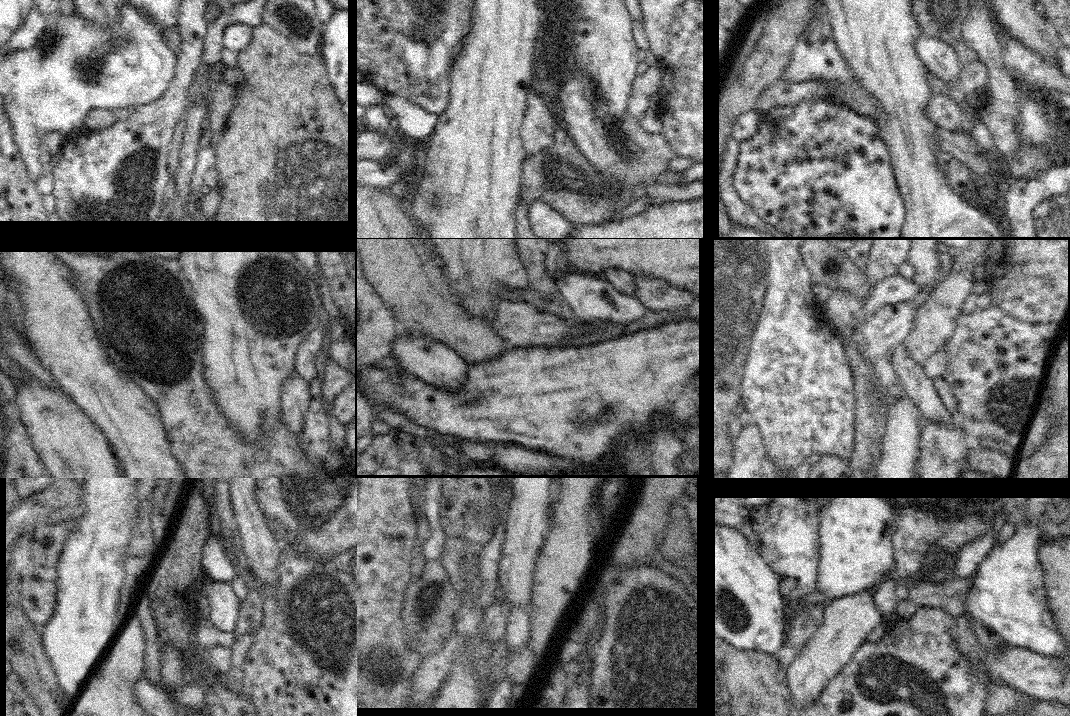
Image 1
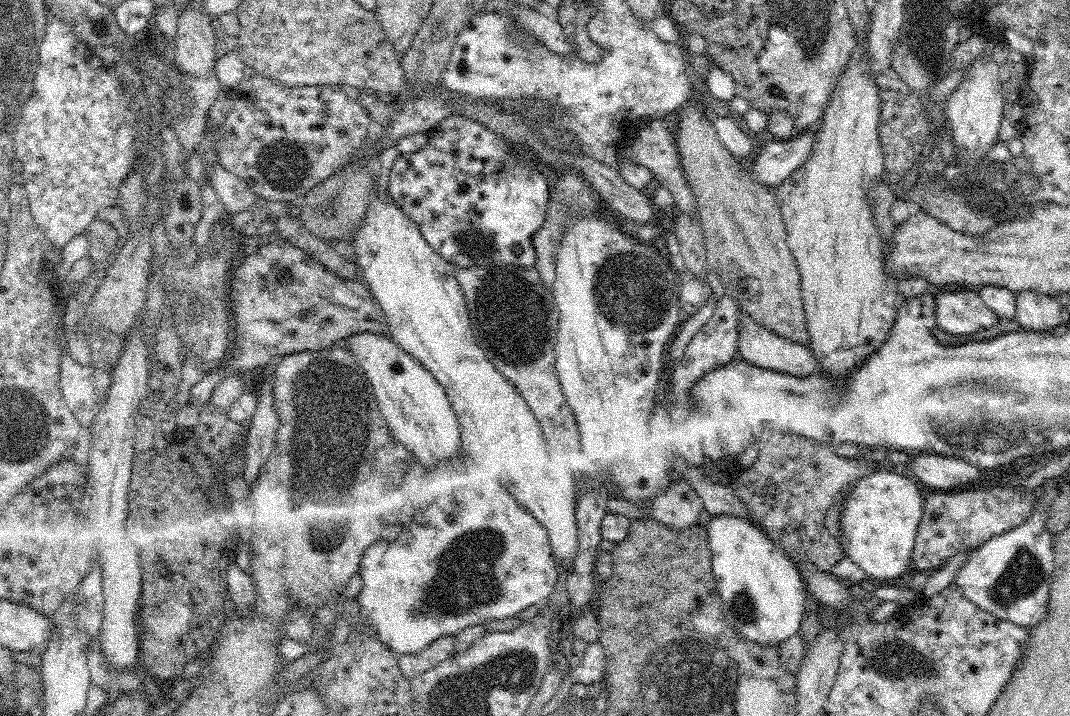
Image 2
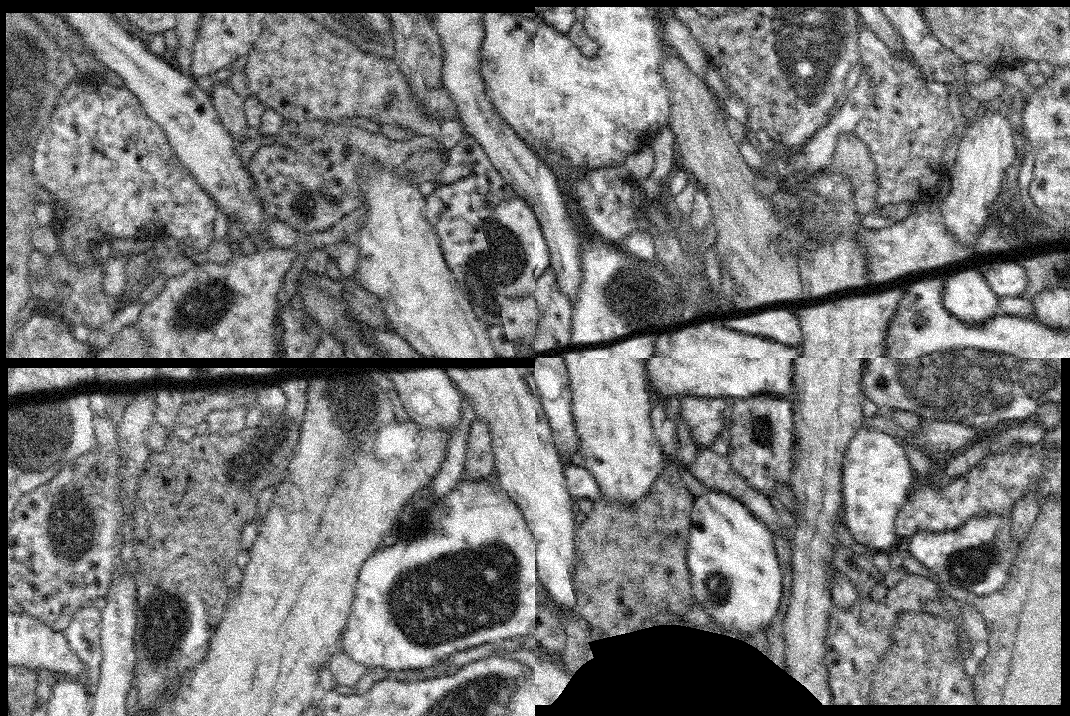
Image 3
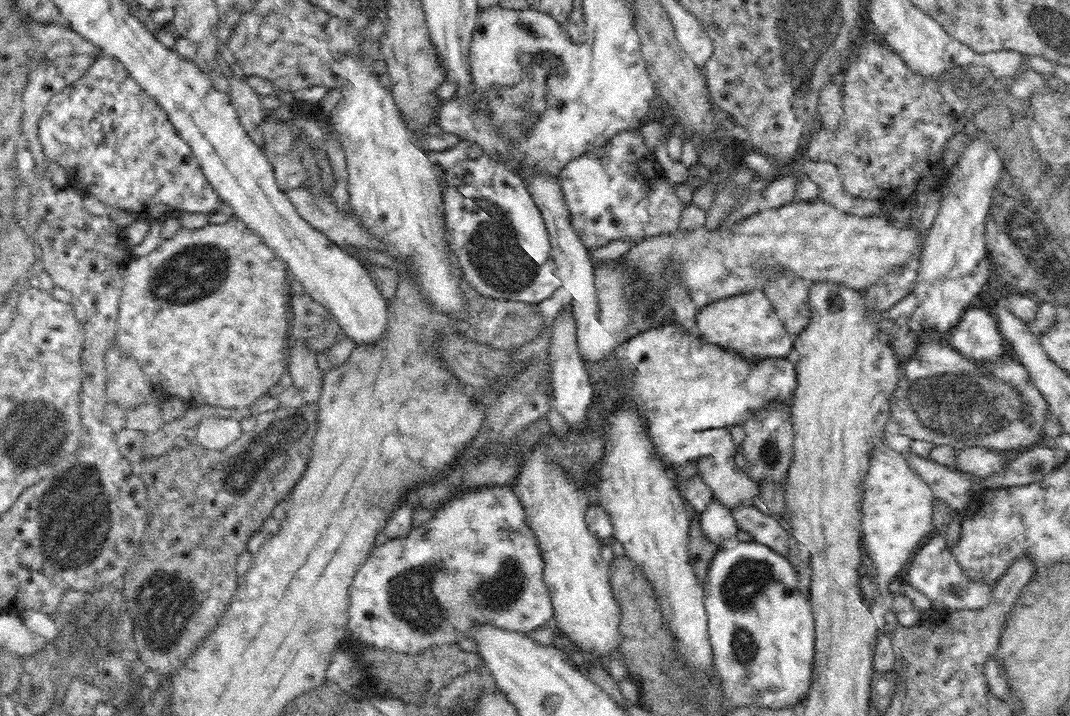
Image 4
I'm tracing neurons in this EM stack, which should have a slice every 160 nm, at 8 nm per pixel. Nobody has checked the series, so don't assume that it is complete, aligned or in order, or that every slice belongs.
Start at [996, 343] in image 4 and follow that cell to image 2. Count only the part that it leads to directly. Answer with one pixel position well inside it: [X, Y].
[963, 313]

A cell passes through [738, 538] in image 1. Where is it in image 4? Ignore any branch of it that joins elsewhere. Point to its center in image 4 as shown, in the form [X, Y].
[762, 628]

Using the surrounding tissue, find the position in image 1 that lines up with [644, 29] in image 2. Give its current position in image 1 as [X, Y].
[1005, 21]

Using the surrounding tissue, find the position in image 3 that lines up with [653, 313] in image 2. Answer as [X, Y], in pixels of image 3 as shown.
[658, 318]

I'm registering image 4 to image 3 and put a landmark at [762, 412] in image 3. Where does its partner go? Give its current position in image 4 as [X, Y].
[768, 440]

